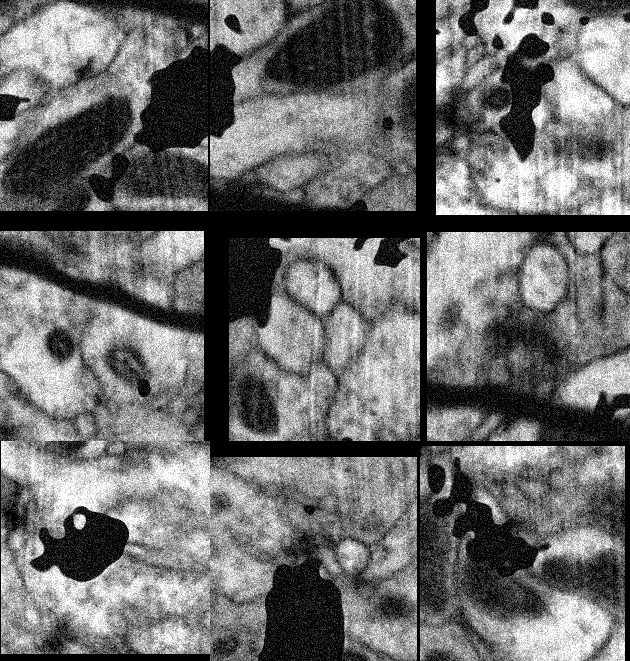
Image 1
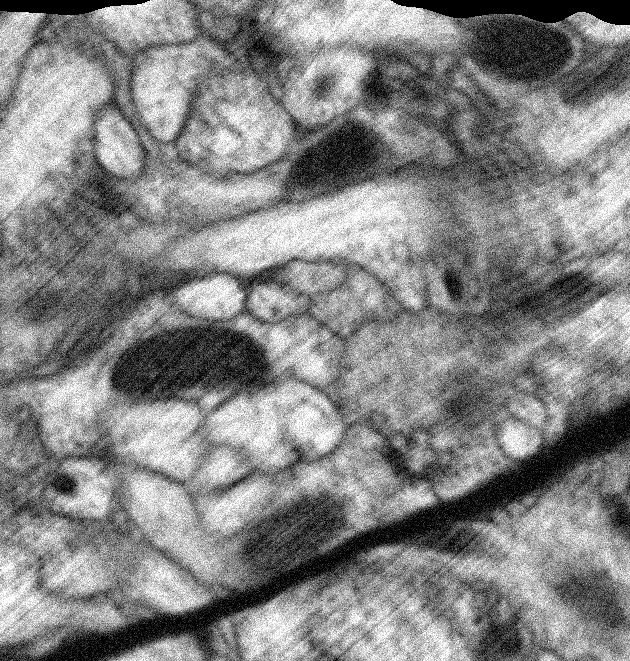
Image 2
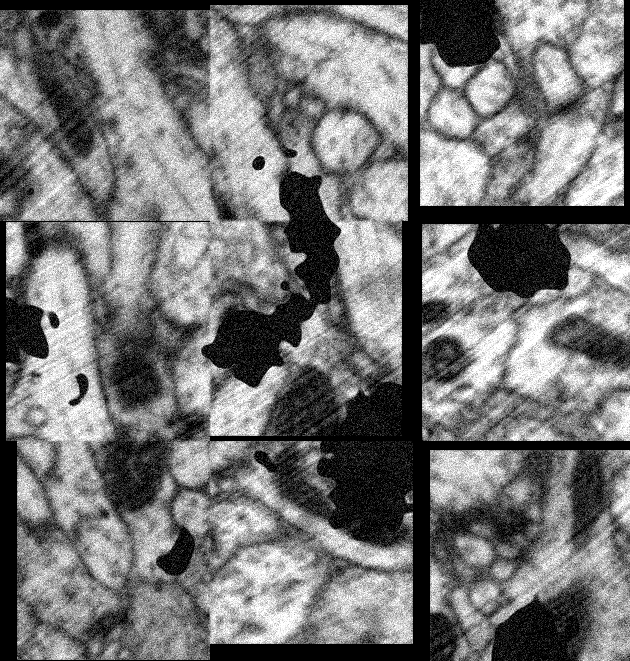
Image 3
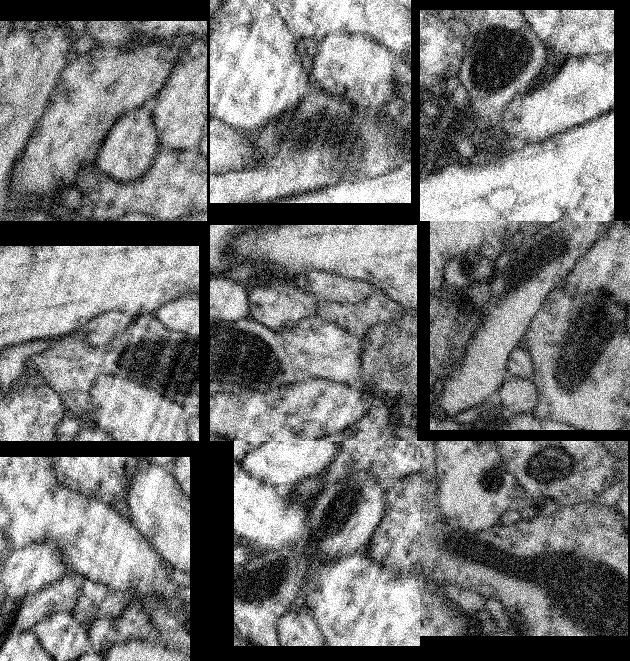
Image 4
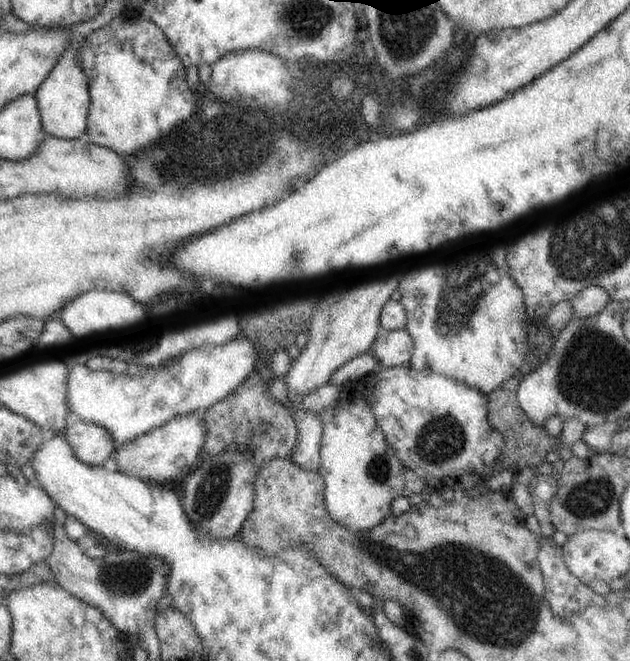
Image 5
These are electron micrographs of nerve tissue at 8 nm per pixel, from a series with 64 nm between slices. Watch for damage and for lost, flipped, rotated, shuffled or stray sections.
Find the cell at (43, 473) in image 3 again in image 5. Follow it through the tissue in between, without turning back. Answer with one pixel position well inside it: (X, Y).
(91, 444)

